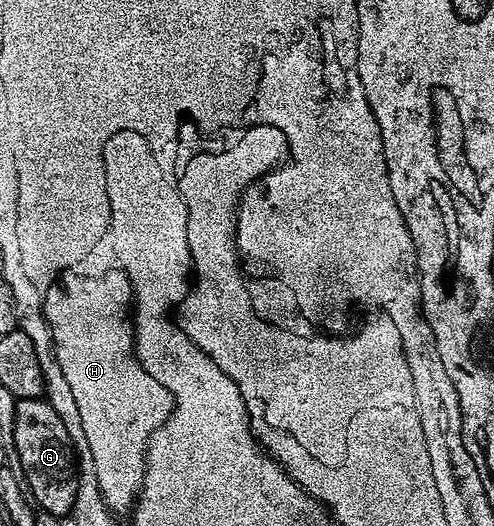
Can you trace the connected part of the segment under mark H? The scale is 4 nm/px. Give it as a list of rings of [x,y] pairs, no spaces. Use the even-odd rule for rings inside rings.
[[[106,275],[106,279],[77,279],[68,277],[62,288],[50,295],[46,308],[50,312],[48,325],[51,335],[58,342],[58,360],[61,372],[70,379],[72,398],[82,411],[82,424],[90,435],[90,447],[94,447],[94,460],[98,462],[98,479],[102,479],[102,491],[114,507],[126,507],[130,496],[142,477],[142,446],[146,435],[171,412],[166,390],[132,358],[132,337],[126,328],[126,302],[130,296],[127,278],[122,275]]]

